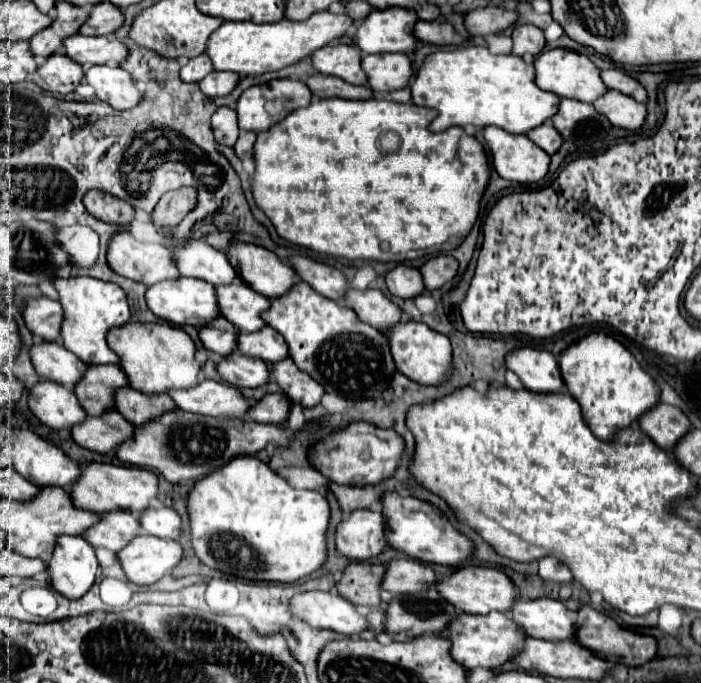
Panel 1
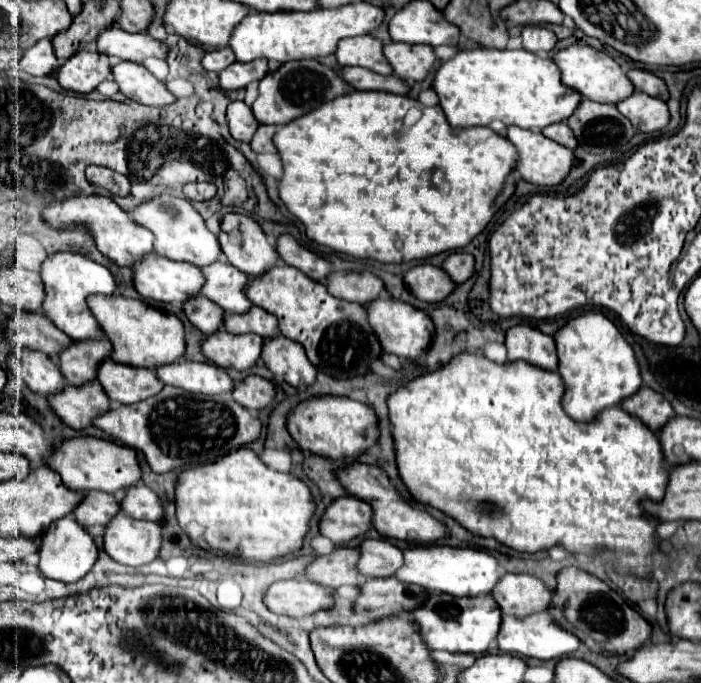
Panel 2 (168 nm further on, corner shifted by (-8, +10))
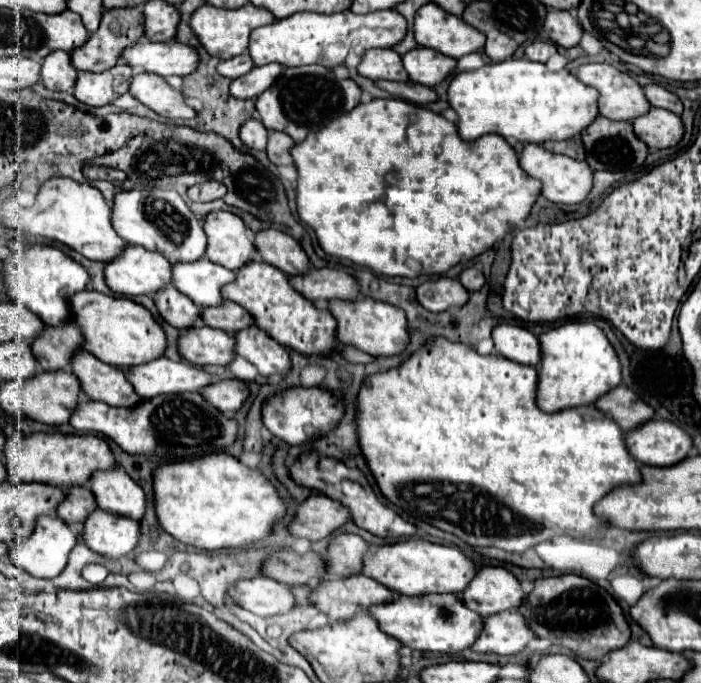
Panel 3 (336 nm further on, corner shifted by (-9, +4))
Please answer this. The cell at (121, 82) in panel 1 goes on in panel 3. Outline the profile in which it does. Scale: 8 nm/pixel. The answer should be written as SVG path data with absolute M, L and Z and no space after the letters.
M137 74L131 78L129 92L149 106L153 112L165 118L195 118L197 112L185 104L179 90L173 90L165 78L157 74Z

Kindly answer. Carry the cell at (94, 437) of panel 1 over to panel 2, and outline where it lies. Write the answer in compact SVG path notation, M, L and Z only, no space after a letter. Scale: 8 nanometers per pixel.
M92 382L84 388L66 386L58 396L48 398L54 412L74 430L84 430L94 424L94 420L110 412L110 400L100 382Z

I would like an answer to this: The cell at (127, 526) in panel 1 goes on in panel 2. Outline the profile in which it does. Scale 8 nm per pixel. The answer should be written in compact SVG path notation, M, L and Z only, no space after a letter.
M88 492L86 500L80 508L74 510L74 518L84 526L106 526L118 512L122 512L116 496L108 496L108 492Z

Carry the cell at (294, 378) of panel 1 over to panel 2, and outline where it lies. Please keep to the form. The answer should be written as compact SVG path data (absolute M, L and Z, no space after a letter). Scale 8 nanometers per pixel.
M282 334L274 340L264 340L262 360L276 378L282 378L294 388L314 384L318 374L316 366L306 358L304 348Z

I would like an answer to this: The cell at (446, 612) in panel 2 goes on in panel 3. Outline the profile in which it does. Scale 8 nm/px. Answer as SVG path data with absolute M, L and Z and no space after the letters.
M423 594L413 598L397 596L393 598L393 602L373 606L369 614L377 620L381 632L393 636L411 650L423 650L423 652L445 652L445 654L463 652L477 640L483 628L483 620L479 618L479 614L469 610L459 594Z

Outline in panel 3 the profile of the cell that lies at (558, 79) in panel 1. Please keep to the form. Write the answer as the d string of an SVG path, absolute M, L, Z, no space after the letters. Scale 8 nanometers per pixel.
M585 64L579 68L577 78L599 90L599 110L605 118L631 122L651 108L639 82L611 64Z

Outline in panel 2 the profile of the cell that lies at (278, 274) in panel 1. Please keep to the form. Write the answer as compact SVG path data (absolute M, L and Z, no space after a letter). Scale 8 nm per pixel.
M226 214L222 218L222 226L220 226L218 240L220 240L222 252L228 258L228 262L234 268L238 268L240 272L244 272L248 278L256 278L256 276L266 274L280 260L276 248L268 242L268 238L262 232L262 228L258 226L258 222L254 218L250 218L250 216L244 216L244 214Z

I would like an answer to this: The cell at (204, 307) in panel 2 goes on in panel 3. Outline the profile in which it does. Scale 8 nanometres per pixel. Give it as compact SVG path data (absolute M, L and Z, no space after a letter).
M169 286L169 290L161 290L161 294L155 294L153 302L161 318L179 330L193 326L201 318L201 308L173 286Z

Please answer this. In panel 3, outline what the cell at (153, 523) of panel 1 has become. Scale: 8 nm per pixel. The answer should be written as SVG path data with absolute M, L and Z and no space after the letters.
M121 466L117 470L101 470L101 474L93 474L89 486L97 498L97 508L133 520L143 518L145 494Z

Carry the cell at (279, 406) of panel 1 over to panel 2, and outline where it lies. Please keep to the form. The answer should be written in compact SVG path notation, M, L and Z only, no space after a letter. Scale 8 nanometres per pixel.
M250 374L250 378L236 384L232 396L238 404L246 406L248 410L262 410L274 402L276 386L272 380Z

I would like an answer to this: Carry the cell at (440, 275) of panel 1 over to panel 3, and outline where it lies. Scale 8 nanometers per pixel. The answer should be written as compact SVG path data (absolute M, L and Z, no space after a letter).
M471 266L471 268L467 268L467 270L461 272L459 282L461 282L469 292L477 292L477 290L485 284L485 276L483 276L481 270L477 270L475 266Z

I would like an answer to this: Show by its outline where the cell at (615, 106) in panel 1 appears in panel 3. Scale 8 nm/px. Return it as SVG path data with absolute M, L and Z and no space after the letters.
M651 108L649 114L635 118L633 122L637 138L641 138L649 148L663 150L673 148L683 138L683 122L677 114L661 108Z

